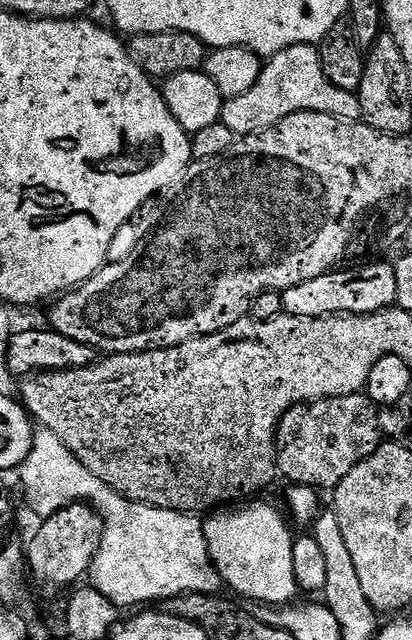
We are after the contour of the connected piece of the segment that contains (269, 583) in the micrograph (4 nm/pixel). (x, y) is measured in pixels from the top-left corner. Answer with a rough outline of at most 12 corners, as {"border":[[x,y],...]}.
{"border":[[248,500],[203,519],[219,581],[252,604],[298,594],[285,511]]}

